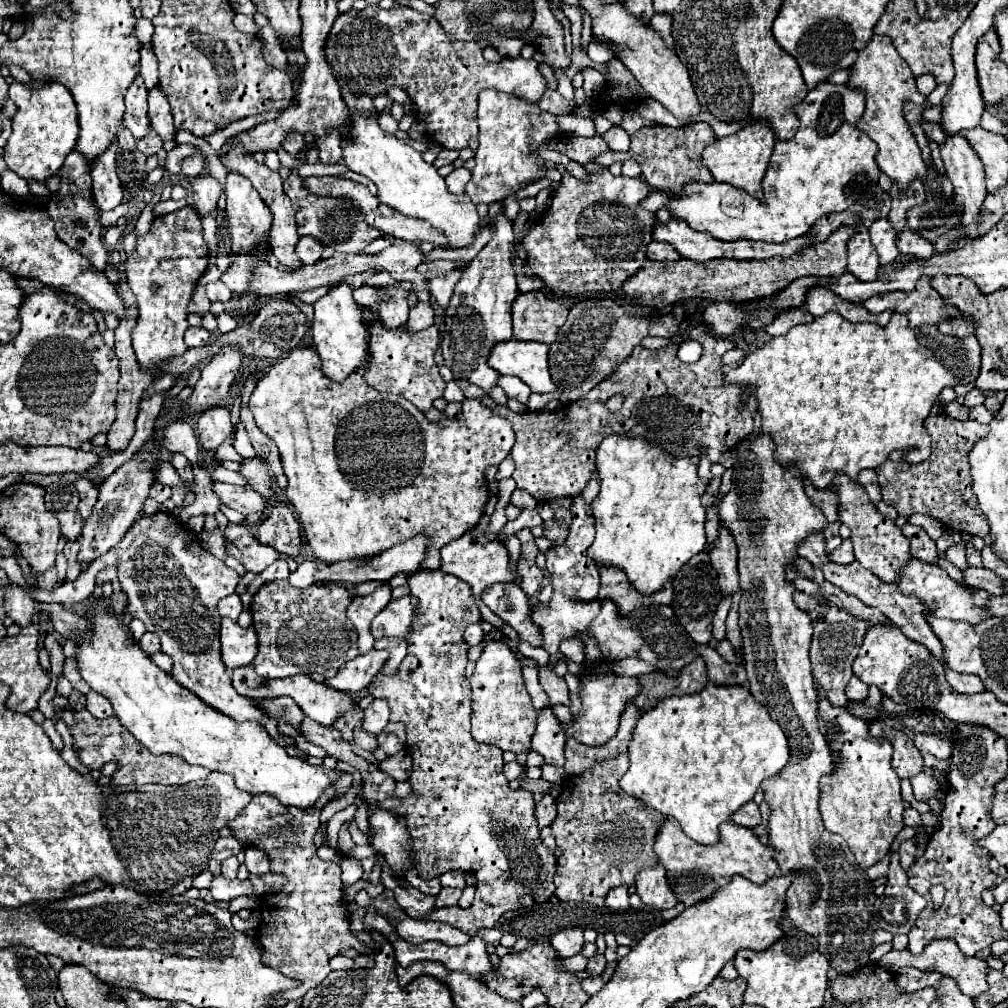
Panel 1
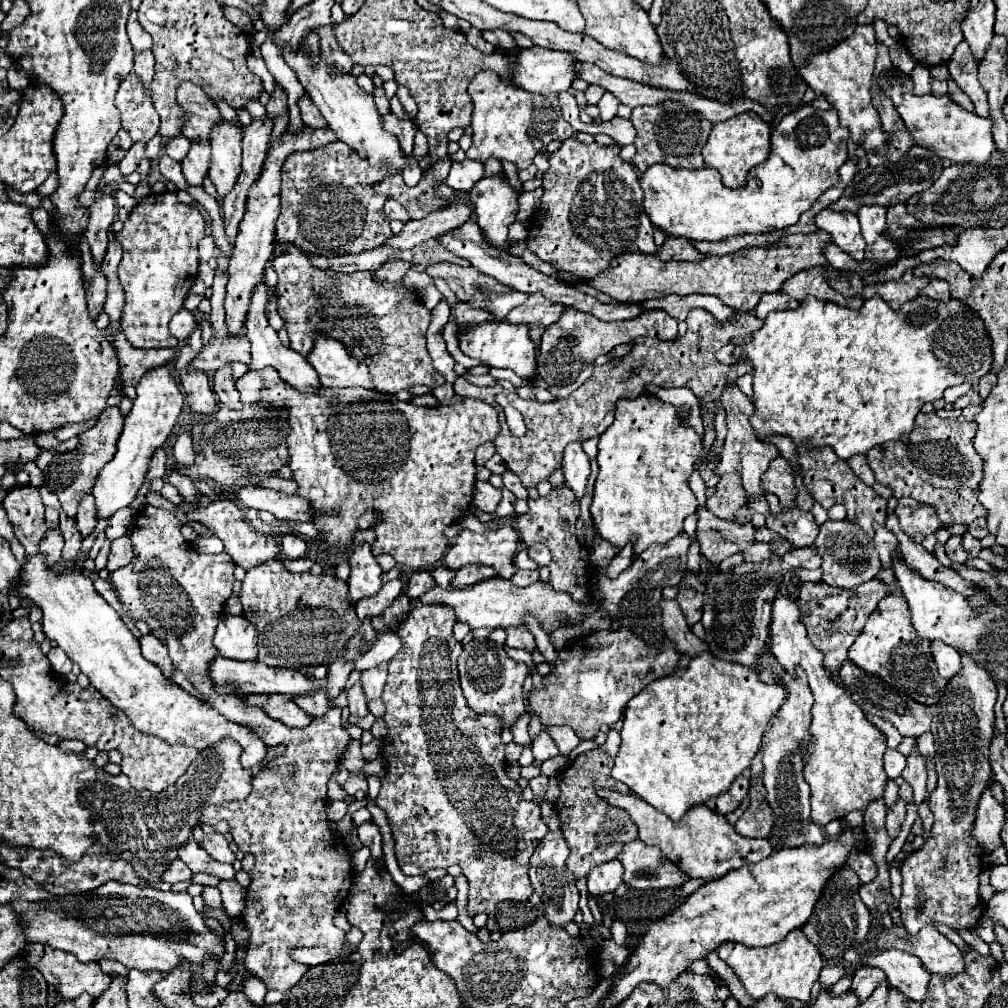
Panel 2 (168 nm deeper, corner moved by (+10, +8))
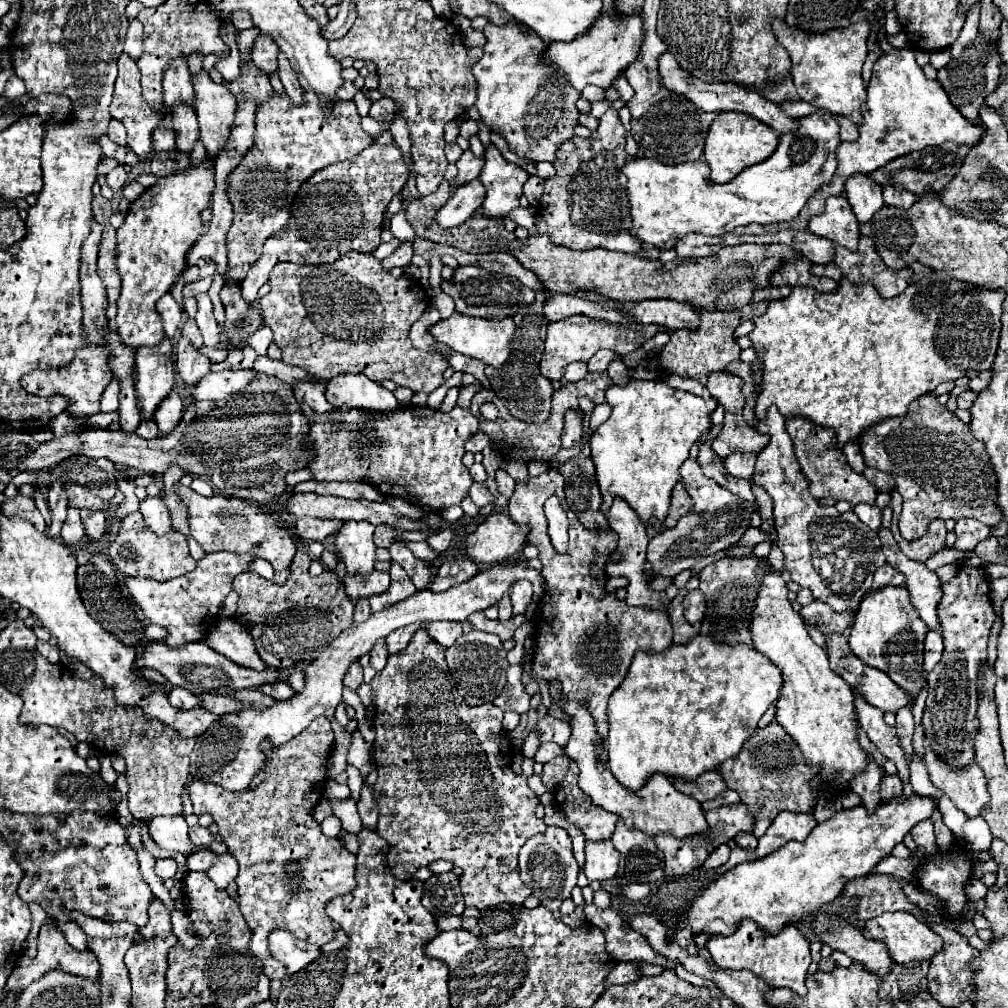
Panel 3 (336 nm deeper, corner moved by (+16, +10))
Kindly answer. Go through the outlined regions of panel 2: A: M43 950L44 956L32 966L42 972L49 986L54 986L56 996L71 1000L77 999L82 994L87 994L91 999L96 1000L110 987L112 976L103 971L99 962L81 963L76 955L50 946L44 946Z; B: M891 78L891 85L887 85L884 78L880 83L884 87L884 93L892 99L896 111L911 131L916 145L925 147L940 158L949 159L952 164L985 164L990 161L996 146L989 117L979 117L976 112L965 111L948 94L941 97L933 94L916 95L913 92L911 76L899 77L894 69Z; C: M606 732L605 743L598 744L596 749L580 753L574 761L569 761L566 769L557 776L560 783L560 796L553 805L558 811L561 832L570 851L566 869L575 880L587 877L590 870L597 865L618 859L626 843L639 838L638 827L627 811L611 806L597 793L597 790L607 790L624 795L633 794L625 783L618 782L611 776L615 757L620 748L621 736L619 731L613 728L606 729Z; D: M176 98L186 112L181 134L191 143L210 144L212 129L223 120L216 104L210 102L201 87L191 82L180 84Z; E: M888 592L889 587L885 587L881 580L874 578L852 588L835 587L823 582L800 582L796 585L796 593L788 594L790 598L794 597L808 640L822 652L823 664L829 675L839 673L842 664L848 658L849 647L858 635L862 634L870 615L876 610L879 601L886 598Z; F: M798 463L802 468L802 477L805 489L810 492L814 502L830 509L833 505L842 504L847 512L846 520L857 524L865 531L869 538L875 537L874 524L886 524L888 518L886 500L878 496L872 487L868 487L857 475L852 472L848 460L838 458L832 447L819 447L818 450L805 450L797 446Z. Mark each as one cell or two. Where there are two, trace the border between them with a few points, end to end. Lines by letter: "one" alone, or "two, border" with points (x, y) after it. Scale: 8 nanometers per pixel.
A: one
B: one
C: one
D: one
E: one
F: one

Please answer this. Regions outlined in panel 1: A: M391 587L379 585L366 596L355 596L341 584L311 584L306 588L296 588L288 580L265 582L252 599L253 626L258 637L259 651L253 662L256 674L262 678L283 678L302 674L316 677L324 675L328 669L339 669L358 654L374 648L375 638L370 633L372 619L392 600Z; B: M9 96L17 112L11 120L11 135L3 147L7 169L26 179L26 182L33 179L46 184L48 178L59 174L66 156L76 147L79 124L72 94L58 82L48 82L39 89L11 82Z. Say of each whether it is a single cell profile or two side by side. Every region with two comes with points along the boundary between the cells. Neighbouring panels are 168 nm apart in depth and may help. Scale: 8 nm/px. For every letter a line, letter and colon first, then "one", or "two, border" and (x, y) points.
A: two, border (354, 595), (346, 607), (346, 616), (355, 628), (359, 653)
B: one

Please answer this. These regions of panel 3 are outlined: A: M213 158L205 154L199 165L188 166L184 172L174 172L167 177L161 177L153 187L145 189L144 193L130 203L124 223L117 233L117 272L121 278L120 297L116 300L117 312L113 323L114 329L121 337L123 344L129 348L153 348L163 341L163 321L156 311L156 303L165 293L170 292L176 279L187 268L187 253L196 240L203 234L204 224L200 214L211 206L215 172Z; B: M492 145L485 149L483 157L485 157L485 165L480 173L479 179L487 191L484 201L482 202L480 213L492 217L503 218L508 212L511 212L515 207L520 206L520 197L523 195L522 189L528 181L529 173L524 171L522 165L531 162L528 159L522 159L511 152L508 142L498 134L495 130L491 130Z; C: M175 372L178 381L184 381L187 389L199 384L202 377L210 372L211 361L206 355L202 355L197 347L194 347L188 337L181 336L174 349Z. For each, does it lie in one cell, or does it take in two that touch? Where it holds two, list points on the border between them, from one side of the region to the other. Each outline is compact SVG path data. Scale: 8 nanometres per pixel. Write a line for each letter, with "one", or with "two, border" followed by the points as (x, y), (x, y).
A: one
B: two, border (492, 144), (507, 160), (521, 166)
C: one

